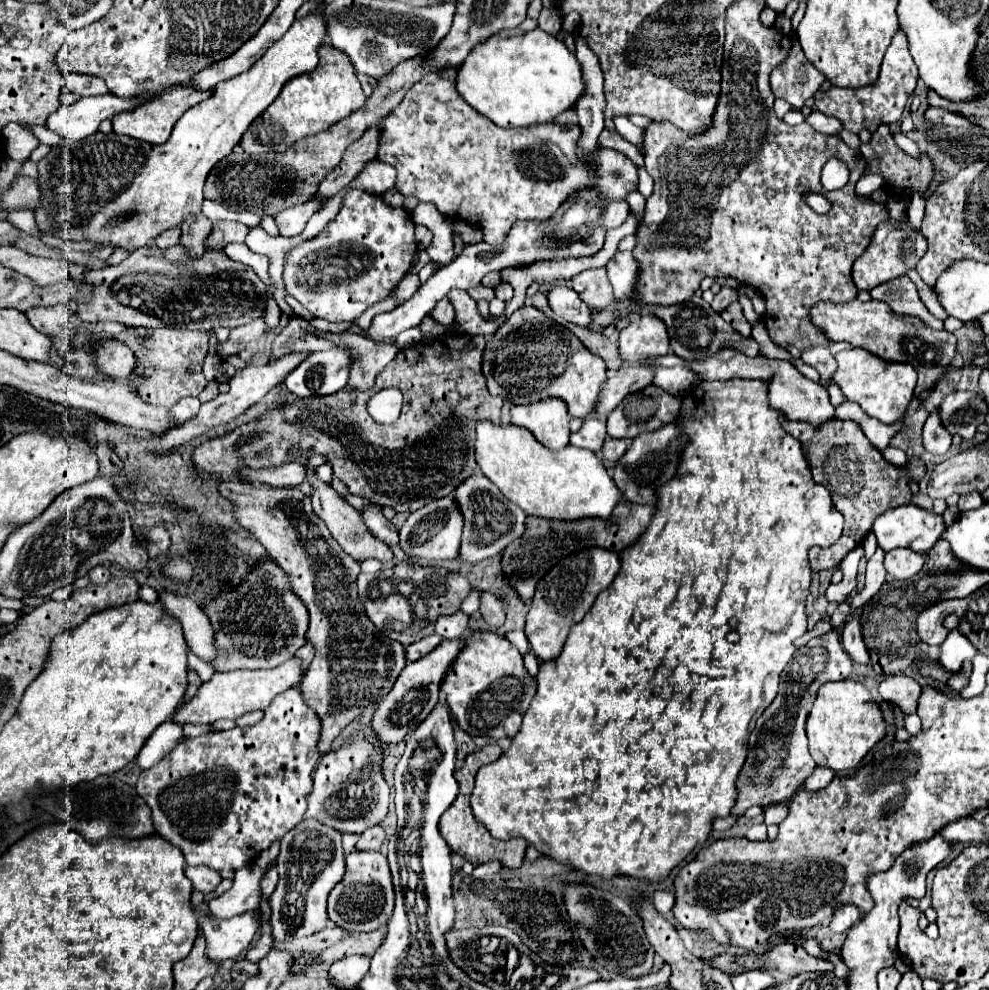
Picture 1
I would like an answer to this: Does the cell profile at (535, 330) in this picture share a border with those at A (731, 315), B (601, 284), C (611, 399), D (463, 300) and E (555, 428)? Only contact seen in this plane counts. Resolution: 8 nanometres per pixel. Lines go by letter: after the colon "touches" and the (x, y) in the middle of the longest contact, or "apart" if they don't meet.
A: apart
B: apart
C: touches (599, 397)
D: touches (495, 331)
E: touches (547, 397)

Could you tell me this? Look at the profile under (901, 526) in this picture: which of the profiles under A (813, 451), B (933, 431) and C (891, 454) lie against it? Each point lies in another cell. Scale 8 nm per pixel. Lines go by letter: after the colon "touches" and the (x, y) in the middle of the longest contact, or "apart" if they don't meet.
A: touches (884, 512)
B: apart
C: apart

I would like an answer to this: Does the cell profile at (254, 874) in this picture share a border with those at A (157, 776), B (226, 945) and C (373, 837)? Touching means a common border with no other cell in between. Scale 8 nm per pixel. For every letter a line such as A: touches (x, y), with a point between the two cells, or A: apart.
A: touches (244, 866)
B: touches (233, 916)
C: apart

